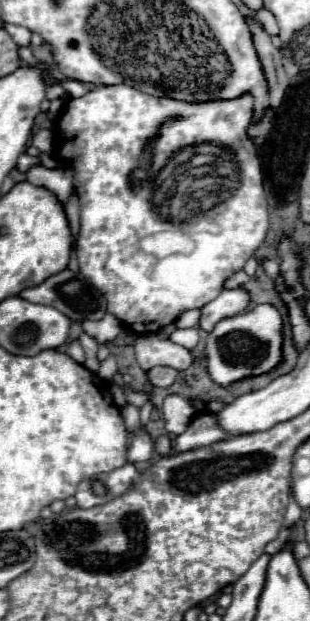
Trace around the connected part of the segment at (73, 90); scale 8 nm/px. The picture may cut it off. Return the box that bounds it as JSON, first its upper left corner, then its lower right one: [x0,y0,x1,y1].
[60,80,88,98]

